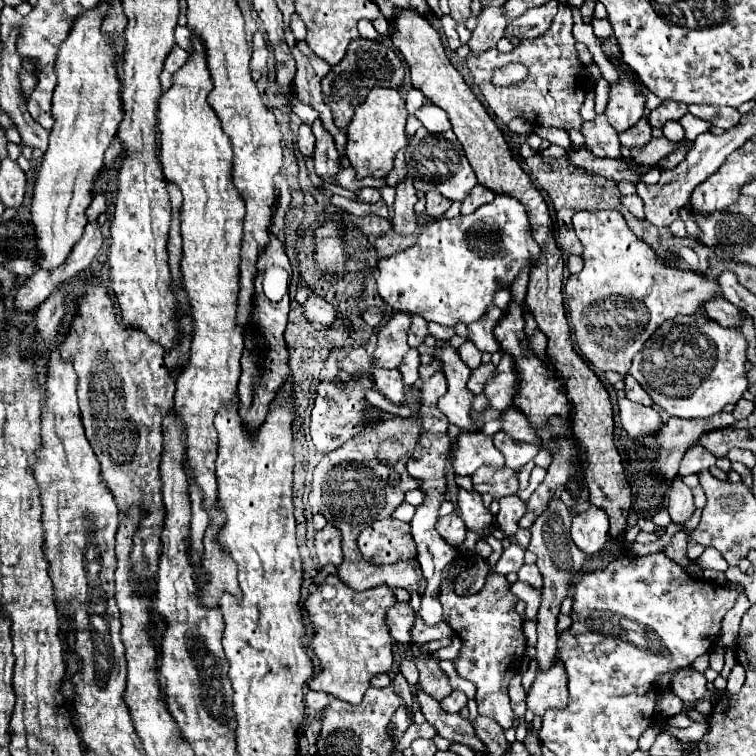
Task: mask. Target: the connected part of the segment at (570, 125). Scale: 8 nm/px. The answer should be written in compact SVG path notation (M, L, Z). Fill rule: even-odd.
M560 5L550 29L536 37L536 39L524 39L520 41L510 53L500 53L498 49L486 51L486 55L480 55L474 59L468 55L466 63L474 75L476 85L480 87L488 109L502 121L510 123L512 119L524 119L534 125L544 125L544 127L558 127L564 131L570 129L580 129L582 127L582 117L580 117L580 107L584 103L582 95L586 95L584 85L586 85L586 67L578 61L576 55L576 39L572 37L572 11L566 5ZM508 63L522 63L528 69L528 75L524 81L512 83L510 87L494 87L492 75L494 69L504 67Z

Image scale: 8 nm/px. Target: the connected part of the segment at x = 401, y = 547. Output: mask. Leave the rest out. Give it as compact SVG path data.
M392 517L374 521L358 537L358 547L368 563L388 565L396 561L412 561L416 557L410 525Z

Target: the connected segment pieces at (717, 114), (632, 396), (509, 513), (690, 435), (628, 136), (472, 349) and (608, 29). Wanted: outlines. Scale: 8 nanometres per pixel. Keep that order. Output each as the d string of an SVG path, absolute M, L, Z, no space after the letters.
M706 107L704 113L708 113L704 117L718 129L730 129L740 119L740 113L734 107Z
M626 375L624 383L626 383L626 397L630 401L636 401L636 403L642 403L642 405L652 405L654 403L652 397L646 395L646 391L642 389L642 385L632 375Z
M516 495L500 499L500 511L496 515L496 525L502 529L506 537L514 537L514 533L518 531L518 519L524 515L524 511L526 511L526 503L518 499Z
M720 411L718 415L706 417L706 419L678 419L672 417L658 433L658 459L652 461L654 469L662 473L666 479L672 479L678 473L678 465L690 445L694 445L694 439L702 435L702 431L714 431L718 427L734 425L736 419L732 413Z
M644 115L640 119L640 123L634 127L634 129L628 129L624 133L620 133L620 143L624 147L640 147L640 145L646 145L648 141L652 139L652 125L648 123L648 117Z
M468 339L460 349L460 355L462 355L462 361L470 367L470 369L474 369L474 367L478 367L480 365L480 357L482 357L482 351Z
M594 19L592 27L594 27L594 33L598 39L608 39L612 35L612 25L606 19L600 19L600 21Z

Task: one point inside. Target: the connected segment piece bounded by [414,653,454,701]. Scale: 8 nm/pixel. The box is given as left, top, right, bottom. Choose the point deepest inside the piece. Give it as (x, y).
(433, 680)

